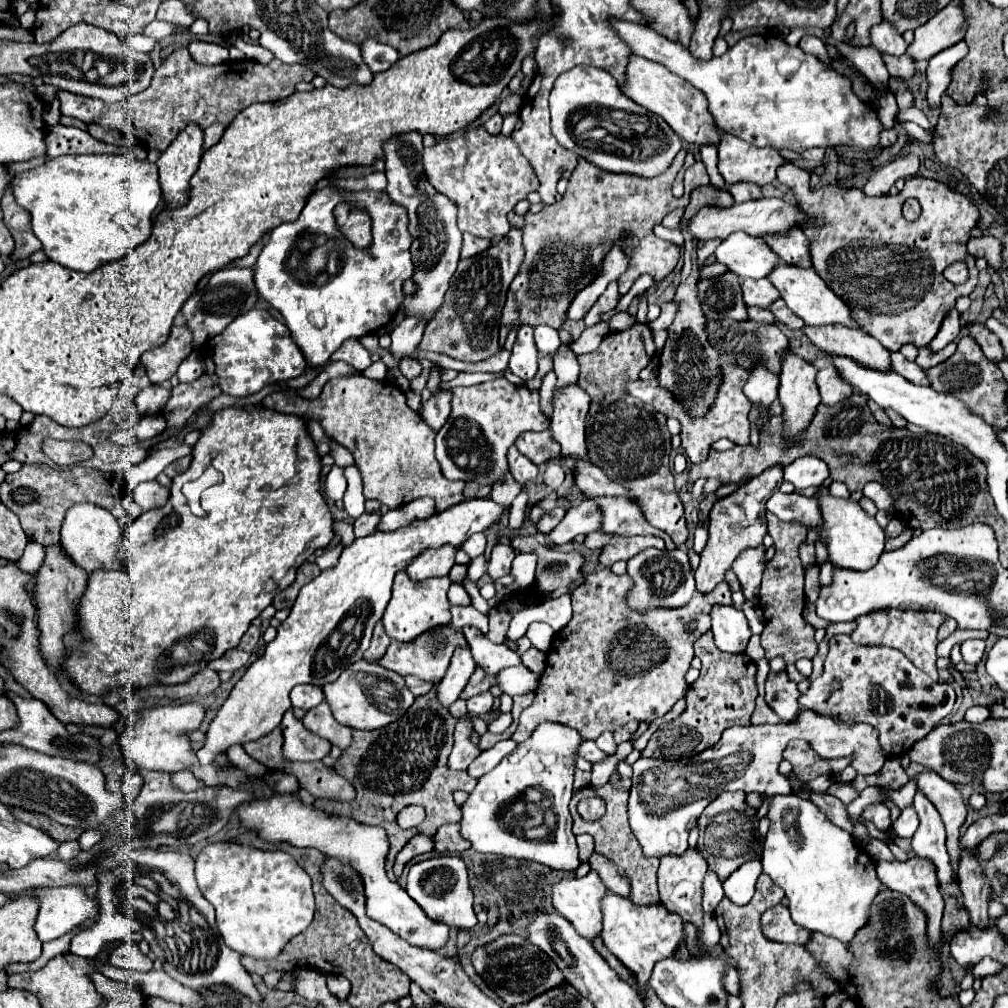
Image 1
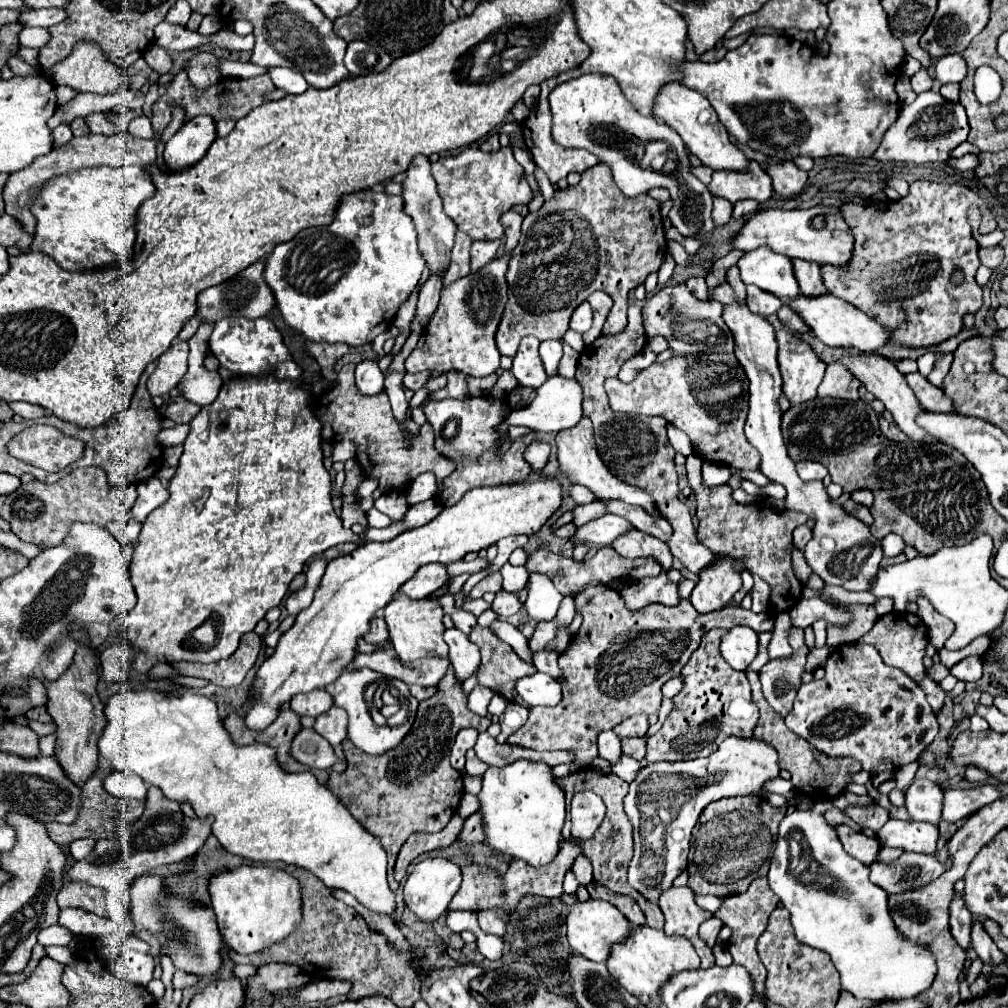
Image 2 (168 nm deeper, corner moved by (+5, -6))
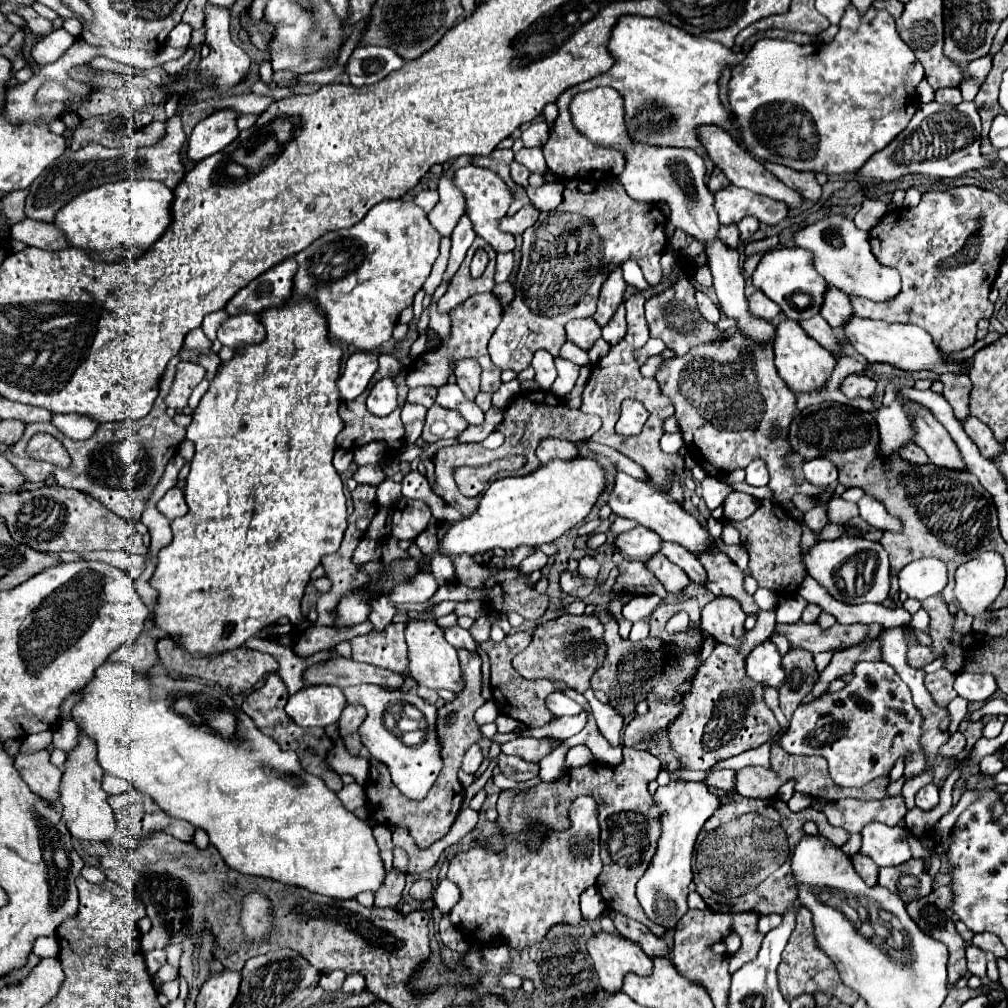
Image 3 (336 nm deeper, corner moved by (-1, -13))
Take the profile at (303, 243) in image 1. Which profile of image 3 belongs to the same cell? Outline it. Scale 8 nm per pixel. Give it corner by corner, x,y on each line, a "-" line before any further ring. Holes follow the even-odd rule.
382,200
368,210
368,214
346,230
334,230
312,242
294,258
298,272
294,276
294,296
316,296
318,304
328,314
328,328
336,340
352,344
360,350
376,350
382,342
392,338
392,330
404,308
412,306
414,294
430,276
432,264
438,258
440,234
428,222
426,212
404,200

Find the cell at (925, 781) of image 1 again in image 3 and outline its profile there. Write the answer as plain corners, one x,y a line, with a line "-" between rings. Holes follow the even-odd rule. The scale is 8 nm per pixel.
968,946
966,950
966,960
968,960
968,970
978,976
986,978
986,954
974,946

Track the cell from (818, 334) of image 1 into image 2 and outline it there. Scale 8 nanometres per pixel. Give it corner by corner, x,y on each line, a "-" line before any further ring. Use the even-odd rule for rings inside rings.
844,347
838,361
840,361
842,365
846,365
846,367
852,371
852,375
854,375
876,399
880,399
880,401
884,403
884,407
892,413
896,425
898,425
912,441
920,441
920,443
922,443
922,441
924,441
924,443
934,441
926,431
922,431
922,429
914,423
914,417
920,413
922,405
918,403
918,399
914,397
914,393
912,393
910,387
906,385
904,375
898,373
896,365
894,365
890,359
884,359
882,355
876,355
876,353
870,353
870,355
868,355
868,353
854,353
852,347
850,347
850,349

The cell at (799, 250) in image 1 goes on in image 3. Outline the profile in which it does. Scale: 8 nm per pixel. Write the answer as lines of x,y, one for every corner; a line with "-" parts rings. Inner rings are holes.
830,286
824,294
824,304
820,310
820,316
836,330
840,330
852,316
852,306
850,306
850,298
846,294
842,294
838,288

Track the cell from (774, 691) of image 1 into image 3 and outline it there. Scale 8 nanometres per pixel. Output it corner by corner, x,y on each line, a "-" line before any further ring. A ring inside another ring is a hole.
790,648
782,658
782,664
786,670
786,682
780,690
780,708
786,718
792,718
792,712
816,684
818,672
814,666
814,654
802,648

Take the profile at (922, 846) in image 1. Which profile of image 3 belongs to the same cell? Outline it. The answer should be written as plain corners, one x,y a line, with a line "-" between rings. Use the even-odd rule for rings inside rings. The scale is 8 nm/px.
928,784
928,786
924,786
924,788
918,790
918,794
916,794
916,806
920,810
924,810
924,812
932,810
936,804
938,804
938,788
936,788
936,784

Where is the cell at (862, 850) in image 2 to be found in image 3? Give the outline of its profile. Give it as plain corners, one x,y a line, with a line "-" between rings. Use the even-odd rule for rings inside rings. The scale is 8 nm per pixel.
854,854
852,856
852,866
854,870
860,874
860,878
866,882
866,886
876,886
878,884
878,866
874,866
874,862
862,854

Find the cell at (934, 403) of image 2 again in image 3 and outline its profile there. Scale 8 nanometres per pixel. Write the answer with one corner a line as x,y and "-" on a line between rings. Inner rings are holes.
970,416
970,418
966,418
966,420
962,422
962,426
964,426
964,432
976,442
976,446
978,446
978,450
982,452
984,458
994,460
994,458
998,458
998,454
1002,454
1004,444
998,442
998,440
992,436
992,430
990,430
986,424
982,424
978,418

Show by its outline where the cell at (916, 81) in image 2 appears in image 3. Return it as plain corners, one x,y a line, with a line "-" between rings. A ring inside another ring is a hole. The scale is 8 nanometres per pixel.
942,88
942,90
938,90
936,92
936,102
948,102
948,104
960,104
960,102
964,102
962,100
962,94
960,94
960,90
958,88

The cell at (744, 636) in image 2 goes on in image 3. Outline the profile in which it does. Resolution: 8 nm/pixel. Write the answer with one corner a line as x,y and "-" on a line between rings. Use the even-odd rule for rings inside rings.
768,640
768,642
756,646
750,652
750,656
746,658
746,672
756,682
780,688
786,678
786,672
784,672
782,656
780,656
776,644
772,644

